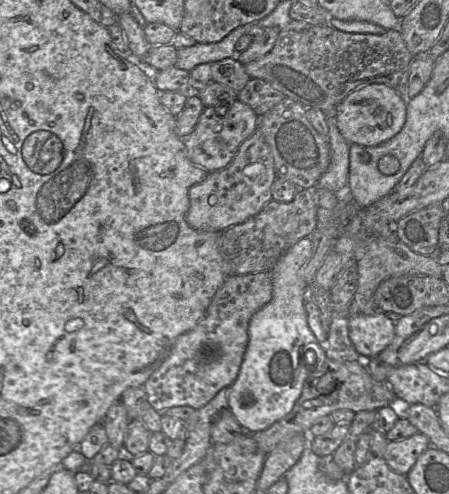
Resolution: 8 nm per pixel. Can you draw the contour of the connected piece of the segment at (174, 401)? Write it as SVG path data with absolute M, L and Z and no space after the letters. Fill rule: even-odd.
M271 272L229 275L202 320L175 340L169 354L144 383L150 406L158 412L177 406L199 410L238 377L253 315L272 299Z

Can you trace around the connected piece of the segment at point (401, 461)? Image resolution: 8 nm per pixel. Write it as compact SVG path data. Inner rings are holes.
M418 432L404 440L388 442L384 458L393 471L407 475L418 457L430 446L429 439Z

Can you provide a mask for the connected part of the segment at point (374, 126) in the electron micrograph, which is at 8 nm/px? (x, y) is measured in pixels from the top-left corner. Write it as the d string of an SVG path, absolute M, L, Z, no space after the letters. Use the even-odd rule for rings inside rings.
M374 83L359 87L350 93L336 107L335 121L347 142L373 147L397 135L404 126L406 115L407 100L392 87L383 83Z

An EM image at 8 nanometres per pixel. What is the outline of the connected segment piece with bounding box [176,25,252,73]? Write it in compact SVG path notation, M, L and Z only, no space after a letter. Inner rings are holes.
M244 25L232 31L218 43L201 44L177 49L176 67L191 72L201 64L213 64L227 58L236 57L236 43L243 35L247 35L252 25Z

